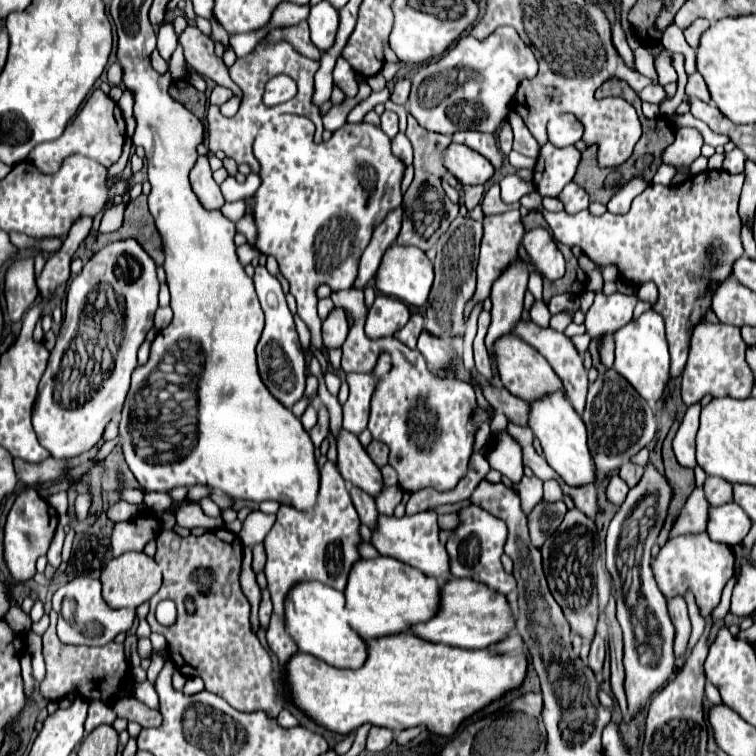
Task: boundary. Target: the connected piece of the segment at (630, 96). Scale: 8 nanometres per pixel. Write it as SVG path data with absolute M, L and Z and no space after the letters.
M606 80L598 90L596 90L596 98L606 98L606 96L624 96L628 102L634 104L634 108L638 112L642 112L640 108L640 96L636 92L632 92L632 88L628 84L624 84L622 80Z

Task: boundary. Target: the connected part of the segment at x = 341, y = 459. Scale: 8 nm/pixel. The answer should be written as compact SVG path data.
M342 430L338 438L338 468L344 480L352 482L356 488L362 488L372 498L376 498L384 488L380 468L372 464L372 458L360 444L358 436L346 430Z

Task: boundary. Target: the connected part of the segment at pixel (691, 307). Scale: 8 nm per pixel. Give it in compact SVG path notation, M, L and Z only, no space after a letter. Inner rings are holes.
M708 170L704 174L692 176L684 180L682 184L650 184L640 196L634 198L632 208L626 214L612 214L606 212L602 216L590 214L590 210L582 210L578 214L568 212L548 212L542 206L542 196L534 190L520 198L520 204L528 208L530 212L540 212L552 234L558 242L566 246L578 246L582 252L596 264L596 268L588 274L588 290L602 292L602 268L612 264L618 268L624 282L630 282L638 288L638 284L654 282L658 286L658 302L654 310L664 316L666 320L666 338L670 344L670 376L676 378L684 370L684 364L688 360L688 338L692 336L692 328L700 324L700 320L706 320L706 314L712 312L712 288L720 284L720 280L728 280L732 276L732 264L744 256L740 230L742 220L738 216L738 198L744 184L744 172L740 174L728 174L724 170Z

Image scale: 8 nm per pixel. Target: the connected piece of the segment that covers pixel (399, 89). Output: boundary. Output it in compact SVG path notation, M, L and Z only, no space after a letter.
M402 78L394 84L392 88L392 102L394 104L406 104L408 102L408 92L410 92L410 80L408 78Z

